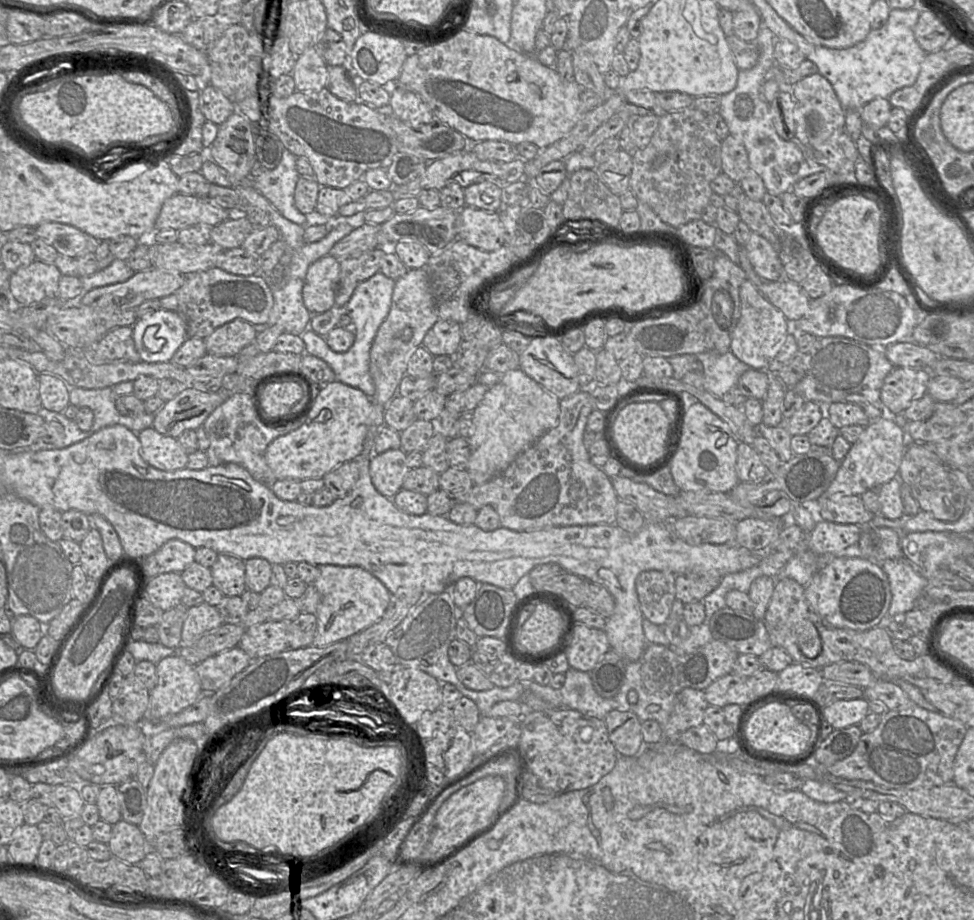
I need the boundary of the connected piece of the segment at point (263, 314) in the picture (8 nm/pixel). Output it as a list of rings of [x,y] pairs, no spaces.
[[[219,267],[186,275],[184,284],[174,293],[159,299],[163,309],[180,314],[186,324],[189,336],[205,339],[215,329],[234,319],[242,319],[252,325],[265,325],[268,323],[273,308],[273,290],[262,274],[251,276],[234,275]]]

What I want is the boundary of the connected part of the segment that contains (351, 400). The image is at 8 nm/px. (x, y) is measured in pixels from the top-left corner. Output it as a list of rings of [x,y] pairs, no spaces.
[[[338,381],[319,385],[315,403],[302,421],[291,424],[292,430],[274,439],[265,458],[276,480],[322,479],[337,466],[357,459],[371,428],[373,399],[359,389]]]

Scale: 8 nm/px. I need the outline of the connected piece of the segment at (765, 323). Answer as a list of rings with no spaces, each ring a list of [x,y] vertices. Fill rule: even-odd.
[[[749,280],[740,288],[740,304],[740,319],[732,333],[729,352],[750,369],[767,370],[789,335],[789,321]]]

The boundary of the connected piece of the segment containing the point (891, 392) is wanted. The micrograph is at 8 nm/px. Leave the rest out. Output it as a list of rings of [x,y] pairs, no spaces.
[[[895,367],[880,391],[882,403],[894,414],[903,414],[910,403],[927,394],[932,372],[928,369]]]

